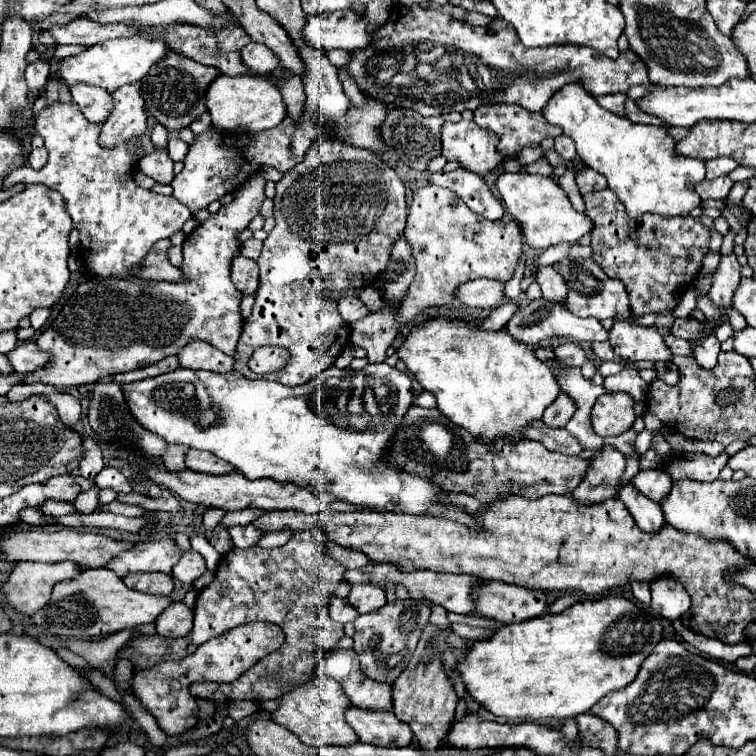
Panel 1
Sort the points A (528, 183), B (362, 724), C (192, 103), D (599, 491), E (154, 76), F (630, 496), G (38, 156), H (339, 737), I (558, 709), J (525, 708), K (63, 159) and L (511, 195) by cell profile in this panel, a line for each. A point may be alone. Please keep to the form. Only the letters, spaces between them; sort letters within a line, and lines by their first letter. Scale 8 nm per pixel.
A L
B
C E
D
F
G
H
I J
K

